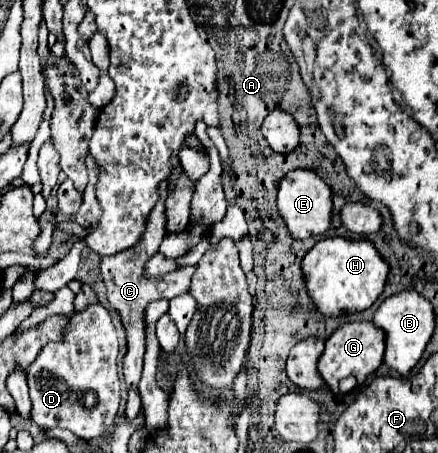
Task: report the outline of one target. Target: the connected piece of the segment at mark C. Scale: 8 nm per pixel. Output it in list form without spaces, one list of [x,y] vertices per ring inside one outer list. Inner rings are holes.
[[[159,199],[159,203],[151,209],[151,215],[147,217],[147,233],[143,233],[143,239],[139,239],[137,247],[133,247],[131,251],[121,251],[119,255],[101,257],[101,275],[103,275],[103,281],[107,285],[107,299],[109,299],[111,307],[117,311],[117,315],[121,317],[121,323],[123,323],[125,335],[127,335],[127,353],[123,357],[123,377],[127,387],[131,387],[135,391],[139,389],[146,349],[143,311],[151,301],[173,299],[177,295],[183,295],[189,289],[189,281],[191,281],[196,269],[195,265],[188,265],[161,275],[161,277],[145,277],[143,275],[143,265],[159,249],[159,241],[161,241],[161,235],[165,231],[165,223],[167,223],[167,217],[163,215],[163,199]]]

